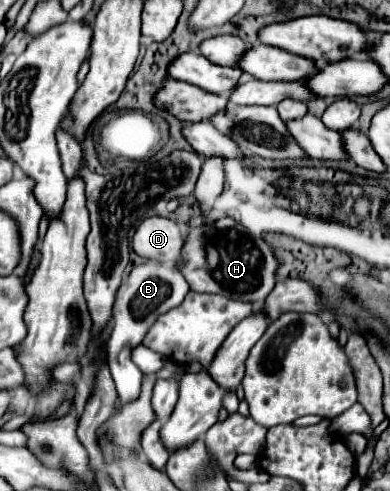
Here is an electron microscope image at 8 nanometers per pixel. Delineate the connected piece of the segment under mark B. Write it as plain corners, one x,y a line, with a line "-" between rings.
145,262
139,264
131,270
127,280
121,284
121,290
117,292
117,300
113,306
113,328
111,328
111,338
107,342
107,364
113,376
113,382
117,386
117,394
121,402
133,402
139,398
141,392
141,380
143,372
129,360
131,348
141,344
143,334
155,318
175,306
179,306
189,292
189,284
185,278
171,270
171,266
163,266
159,262

